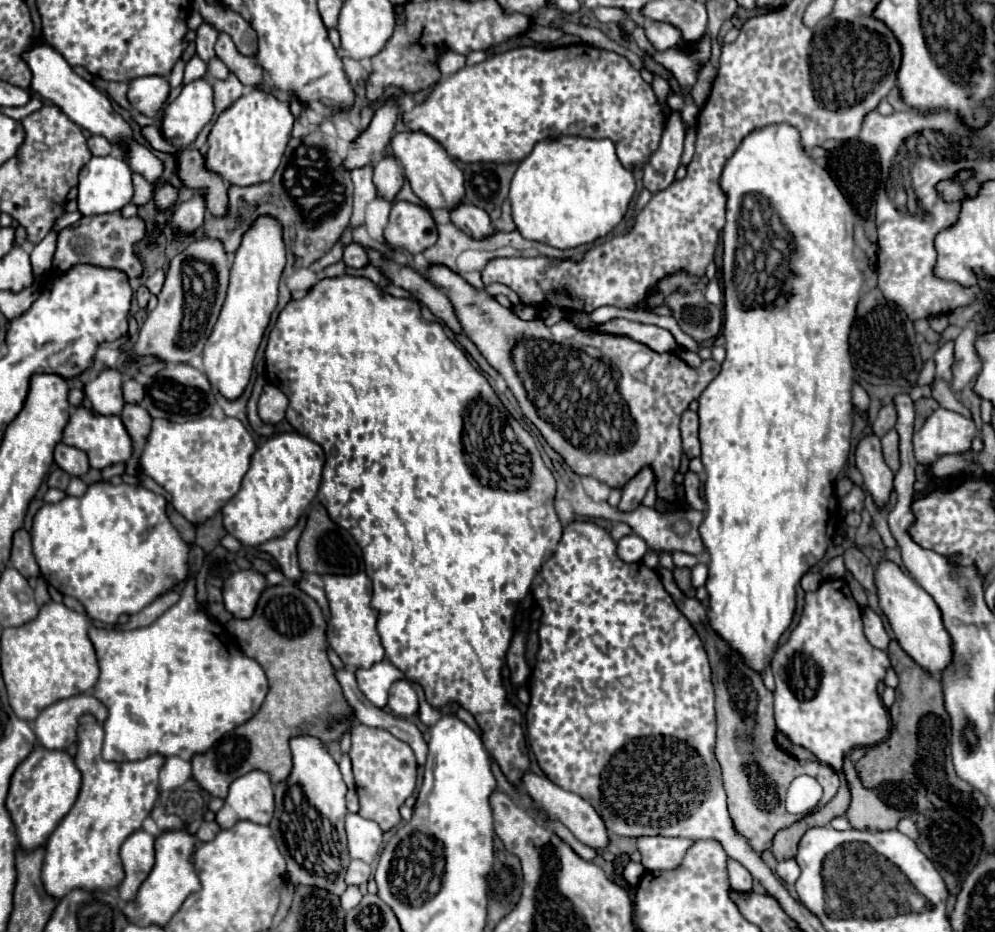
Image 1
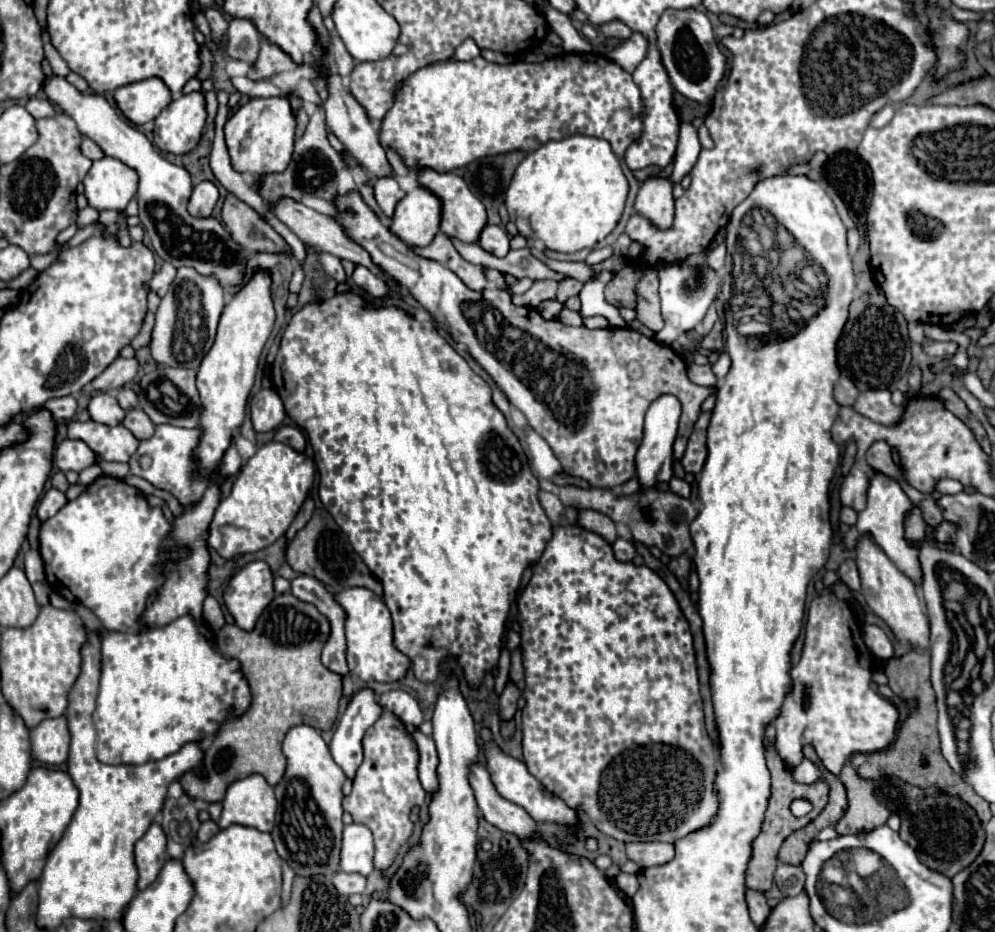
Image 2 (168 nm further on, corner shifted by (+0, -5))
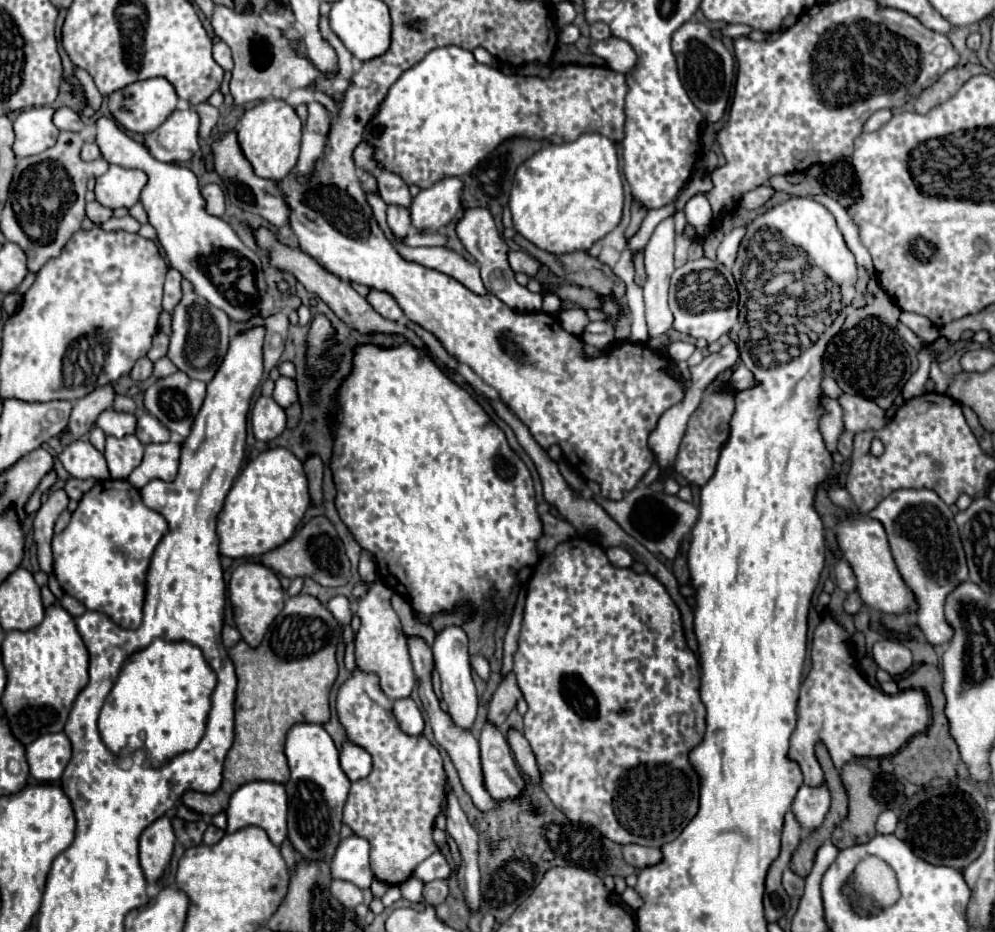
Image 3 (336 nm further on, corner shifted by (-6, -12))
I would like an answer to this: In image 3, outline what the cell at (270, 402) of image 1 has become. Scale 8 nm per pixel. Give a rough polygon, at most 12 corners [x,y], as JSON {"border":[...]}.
{"border":[[259,397],[251,411],[253,435],[269,441],[283,433],[285,409]]}

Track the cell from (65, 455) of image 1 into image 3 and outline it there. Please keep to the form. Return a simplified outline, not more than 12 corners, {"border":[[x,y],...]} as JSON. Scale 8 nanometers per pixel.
{"border":[[71,441],[59,461],[75,479],[109,479],[103,453]]}

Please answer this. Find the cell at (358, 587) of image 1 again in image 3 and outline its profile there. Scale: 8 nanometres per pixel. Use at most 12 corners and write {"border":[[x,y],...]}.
{"border":[[377,581],[359,599],[359,671],[379,675],[391,701],[417,677],[393,589]]}

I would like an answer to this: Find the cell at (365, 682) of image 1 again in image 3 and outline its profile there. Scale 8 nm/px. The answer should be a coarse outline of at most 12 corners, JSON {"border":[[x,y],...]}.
{"border":[[343,741],[341,769],[351,781],[371,773],[371,755]]}

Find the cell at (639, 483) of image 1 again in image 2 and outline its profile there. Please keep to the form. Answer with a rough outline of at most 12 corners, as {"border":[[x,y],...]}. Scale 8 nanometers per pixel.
{"border":[[665,394],[645,414],[641,488],[669,482],[681,404]]}

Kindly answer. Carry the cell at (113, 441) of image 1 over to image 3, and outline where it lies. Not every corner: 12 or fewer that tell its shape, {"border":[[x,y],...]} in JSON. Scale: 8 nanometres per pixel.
{"border":[[135,435],[107,437],[105,459],[111,479],[127,479],[143,459]]}

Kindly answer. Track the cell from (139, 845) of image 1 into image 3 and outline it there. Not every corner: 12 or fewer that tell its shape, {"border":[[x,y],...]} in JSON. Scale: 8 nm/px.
{"border":[[169,817],[139,839],[147,883],[157,883],[173,855]]}

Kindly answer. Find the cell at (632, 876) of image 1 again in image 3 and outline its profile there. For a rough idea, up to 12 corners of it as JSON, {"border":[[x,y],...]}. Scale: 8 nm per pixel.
{"border":[[631,887],[623,891],[623,899],[635,911],[643,905],[635,889]]}

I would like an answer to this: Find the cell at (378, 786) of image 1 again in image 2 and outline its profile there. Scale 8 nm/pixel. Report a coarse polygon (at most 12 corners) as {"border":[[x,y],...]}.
{"border":[[383,708],[343,810],[387,870],[427,792],[417,746]]}

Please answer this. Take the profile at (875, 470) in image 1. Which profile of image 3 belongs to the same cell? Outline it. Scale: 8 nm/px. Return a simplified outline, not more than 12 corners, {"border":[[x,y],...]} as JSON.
{"border":[[899,489],[881,521],[917,623],[947,643],[943,597],[969,577],[951,509]]}

